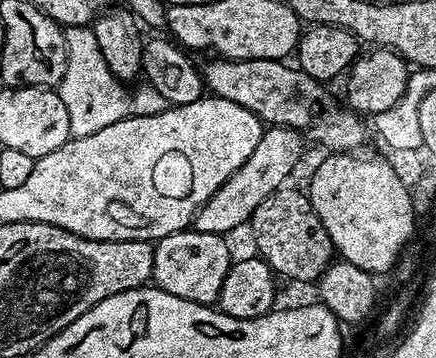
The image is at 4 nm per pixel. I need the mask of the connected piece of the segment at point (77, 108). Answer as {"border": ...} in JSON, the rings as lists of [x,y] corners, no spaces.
{"border":[[[72,26],[66,32],[68,38],[68,65],[58,91],[62,102],[66,102],[66,114],[70,114],[70,130],[73,137],[94,134],[104,124],[122,122],[128,116],[149,116],[163,112],[166,103],[158,90],[147,82],[131,92],[111,72],[99,49],[98,39],[88,26]]]}

